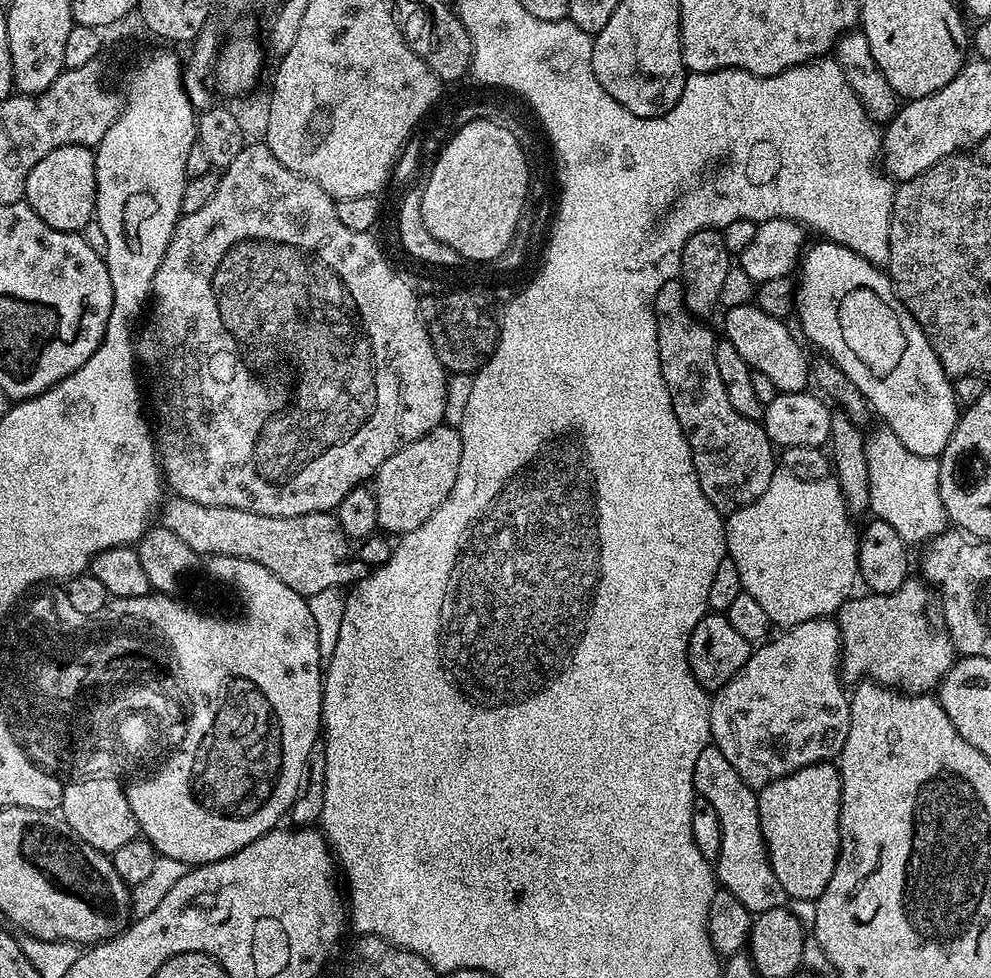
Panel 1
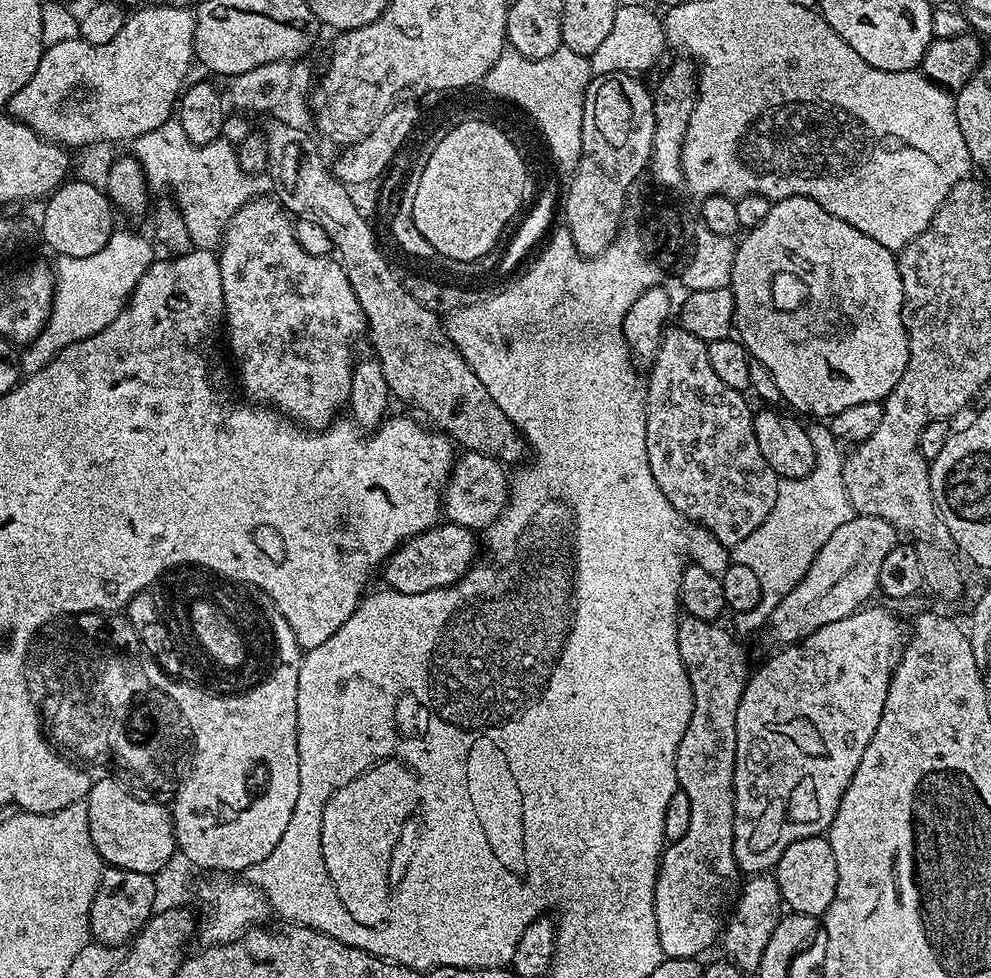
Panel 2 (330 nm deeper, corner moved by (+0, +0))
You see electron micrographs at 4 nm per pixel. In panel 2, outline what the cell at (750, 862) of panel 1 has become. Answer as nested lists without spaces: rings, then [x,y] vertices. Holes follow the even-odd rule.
[[[684,618],[681,619],[680,629],[678,630],[678,650],[682,654],[682,662],[686,666],[686,674],[690,678],[690,686],[692,687],[695,700],[694,707],[688,718],[686,734],[682,734],[682,742],[678,742],[678,754],[676,755],[676,783],[679,791],[684,792],[686,798],[690,798],[690,830],[686,830],[686,838],[673,840],[665,847],[664,854],[660,857],[660,869],[656,875],[656,889],[654,890],[654,914],[657,920],[660,921],[661,941],[669,942],[668,940],[672,940],[672,948],[670,944],[671,958],[700,958],[703,957],[703,952],[715,940],[717,943],[718,937],[723,933],[726,917],[731,913],[736,903],[738,889],[742,884],[742,873],[737,868],[736,859],[734,858],[734,810],[736,809],[734,770],[736,769],[736,723],[738,722],[738,706],[744,693],[744,687],[748,684],[750,667],[748,668],[748,656],[744,653],[743,646],[738,641],[731,640],[726,633],[719,632],[716,627],[717,625],[712,622]]]

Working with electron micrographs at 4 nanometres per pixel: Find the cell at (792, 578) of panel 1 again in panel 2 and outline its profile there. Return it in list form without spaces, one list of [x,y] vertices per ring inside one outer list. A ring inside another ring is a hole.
[[[812,422],[807,425],[807,430],[810,442],[816,447],[814,466],[802,478],[780,480],[778,498],[766,522],[762,522],[750,538],[742,538],[742,542],[735,544],[730,552],[731,559],[747,566],[758,577],[758,586],[762,586],[758,606],[746,614],[756,628],[763,629],[767,625],[778,602],[802,582],[826,538],[854,515],[850,498],[846,498],[846,486],[842,486],[842,452],[836,449],[838,441],[832,435],[831,427],[824,422]]]

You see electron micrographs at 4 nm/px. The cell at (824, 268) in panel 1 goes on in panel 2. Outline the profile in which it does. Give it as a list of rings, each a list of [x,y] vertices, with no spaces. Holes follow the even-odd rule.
[[[791,196],[773,203],[770,214],[766,214],[766,222],[747,229],[748,236],[736,245],[734,266],[732,267],[732,297],[736,307],[734,321],[735,331],[751,359],[762,362],[770,374],[774,374],[774,382],[778,382],[780,399],[789,409],[797,413],[805,412],[808,418],[831,418],[850,406],[858,406],[862,402],[883,401],[885,396],[898,386],[898,378],[902,378],[902,370],[906,370],[908,361],[908,335],[902,322],[902,278],[897,253],[891,252],[886,246],[874,242],[874,238],[862,234],[862,230],[854,230],[850,222],[842,222],[842,218],[834,218],[834,214],[826,214],[818,202],[805,196]]]

